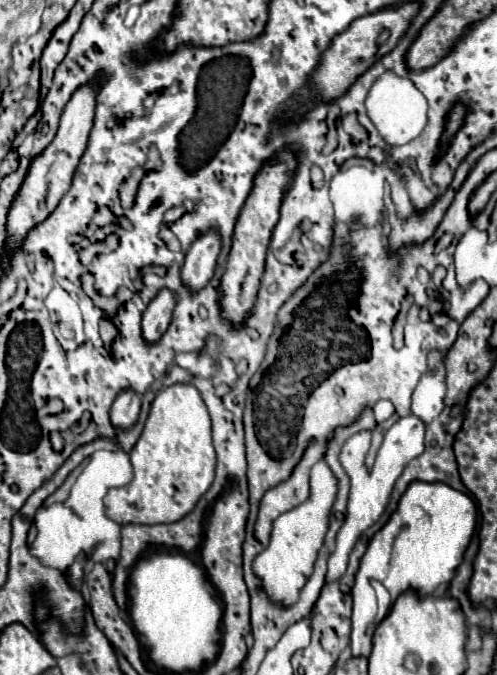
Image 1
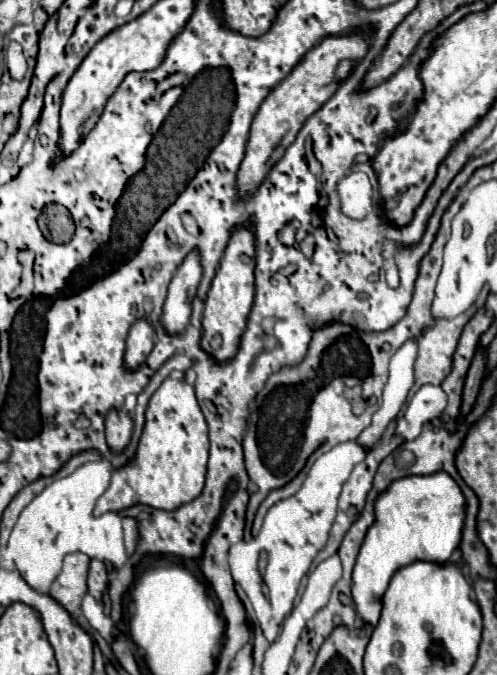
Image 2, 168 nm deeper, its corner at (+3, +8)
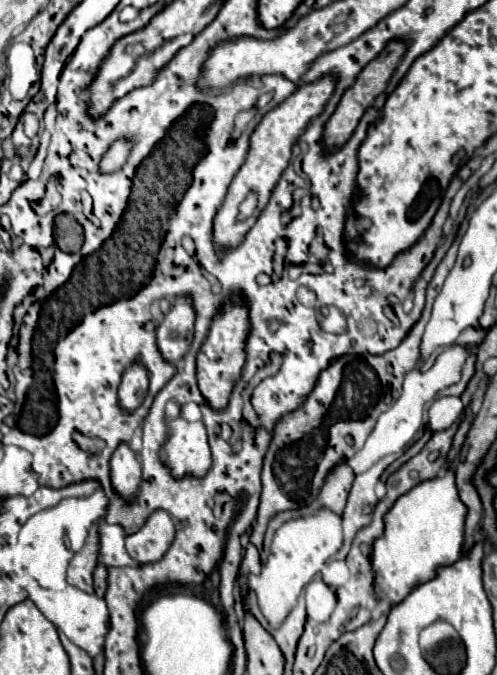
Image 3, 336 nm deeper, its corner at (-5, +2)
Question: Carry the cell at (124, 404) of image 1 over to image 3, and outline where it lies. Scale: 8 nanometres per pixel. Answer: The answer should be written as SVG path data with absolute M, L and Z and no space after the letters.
M120 445L110 461L110 481L114 491L128 503L134 501L140 481L142 481L142 469L138 455L128 447Z

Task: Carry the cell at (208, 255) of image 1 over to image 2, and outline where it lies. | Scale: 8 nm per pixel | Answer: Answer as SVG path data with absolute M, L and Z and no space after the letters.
M192 249L182 265L178 267L170 287L168 287L168 297L164 303L164 315L162 323L170 335L182 333L184 327L188 325L190 319L190 309L192 309L192 299L196 295L198 283L202 279L202 263L200 263L200 253Z

